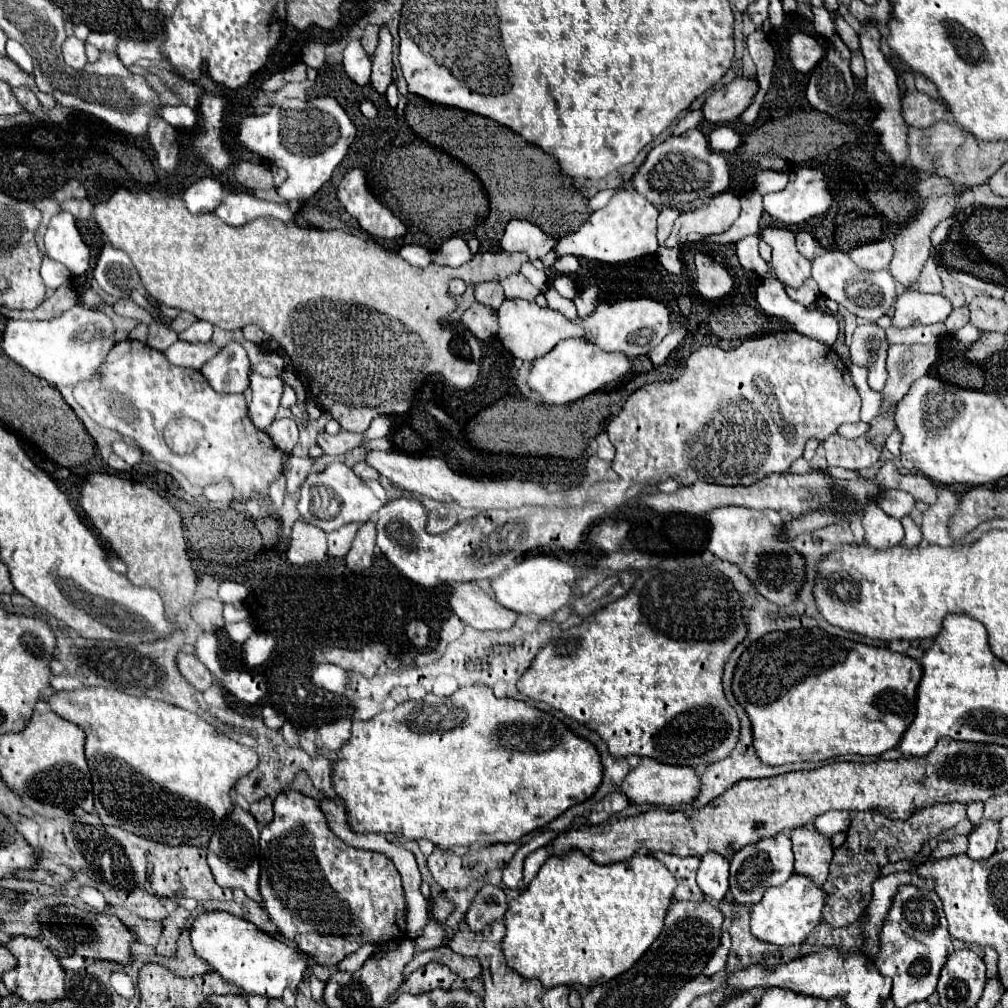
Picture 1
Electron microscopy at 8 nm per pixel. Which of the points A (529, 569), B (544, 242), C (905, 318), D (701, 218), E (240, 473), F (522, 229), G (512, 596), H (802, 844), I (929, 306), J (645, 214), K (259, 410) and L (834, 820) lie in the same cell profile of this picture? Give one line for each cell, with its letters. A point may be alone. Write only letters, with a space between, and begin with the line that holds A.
A G
B F
C I
D
E
H
J
K
L

